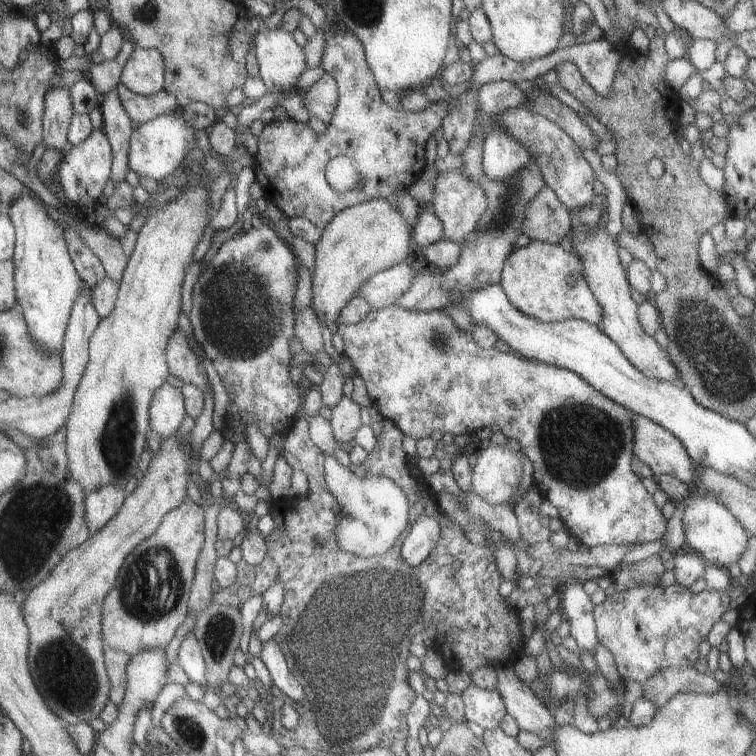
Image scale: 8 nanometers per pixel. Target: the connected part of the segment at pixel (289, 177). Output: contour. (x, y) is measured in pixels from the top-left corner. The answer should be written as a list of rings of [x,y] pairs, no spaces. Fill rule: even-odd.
[[[339,25],[328,30],[319,67],[323,69],[323,73],[328,73],[333,78],[339,90],[336,109],[330,122],[325,125],[325,132],[315,134],[307,124],[295,122],[290,118],[286,122],[271,121],[269,124],[260,125],[254,131],[257,137],[257,152],[252,156],[252,169],[255,181],[261,187],[266,201],[271,200],[288,219],[302,217],[322,230],[341,210],[376,197],[386,199],[396,206],[397,197],[419,178],[425,168],[424,145],[433,132],[441,127],[443,118],[450,110],[450,104],[446,99],[431,103],[430,106],[418,112],[397,110],[384,104],[371,72],[367,69],[362,45],[350,31]],[[338,155],[350,157],[358,167],[359,185],[354,189],[335,191],[324,180],[323,170],[327,162]],[[397,185],[400,185],[400,191],[395,190]]]

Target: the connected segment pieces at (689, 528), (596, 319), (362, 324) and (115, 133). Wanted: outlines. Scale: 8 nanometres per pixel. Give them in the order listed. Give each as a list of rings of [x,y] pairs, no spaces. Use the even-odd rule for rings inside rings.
[[[698,490],[689,493],[688,504],[682,513],[684,548],[697,553],[707,565],[718,565],[729,569],[739,561],[747,547],[747,534],[731,512],[718,500]]]
[[[531,240],[526,246],[513,248],[503,262],[498,284],[516,310],[540,322],[571,318],[597,325],[601,321],[602,309],[582,276],[582,263],[562,243]]]
[[[392,304],[392,306],[383,309],[371,309],[359,322],[351,325],[339,325],[334,328],[334,331],[343,339],[342,355],[347,357],[353,364],[355,375],[363,382],[373,407],[381,417],[390,421],[395,426],[395,429],[401,432],[403,437],[409,437],[417,442],[422,437],[429,437],[431,432],[435,432],[435,430],[438,430],[443,435],[449,433],[455,436],[462,433],[473,434],[478,428],[495,424],[506,439],[513,438],[519,442],[520,452],[529,459],[533,467],[531,476],[533,488],[541,494],[543,500],[549,502],[557,510],[558,518],[561,520],[564,529],[570,536],[577,538],[579,544],[585,544],[589,548],[606,545],[640,545],[663,537],[667,520],[663,518],[659,508],[655,506],[652,495],[647,493],[640,478],[630,470],[631,456],[633,456],[632,441],[634,438],[633,413],[596,392],[577,374],[560,367],[515,355],[512,352],[501,353],[493,347],[489,349],[478,348],[470,338],[469,331],[458,330],[451,318],[439,309],[415,313]]]
[[[114,88],[101,101],[103,117],[102,130],[105,132],[114,154],[111,180],[119,185],[125,181],[129,167],[130,141],[135,131],[135,124],[123,107]]]

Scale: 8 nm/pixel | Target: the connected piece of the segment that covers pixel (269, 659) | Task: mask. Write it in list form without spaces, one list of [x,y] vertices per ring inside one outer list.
[[[267,638],[266,642],[261,642],[259,658],[265,665],[272,684],[293,703],[301,703],[305,698],[305,692],[301,684],[293,676],[288,668],[288,663],[282,651],[277,647],[273,638]]]

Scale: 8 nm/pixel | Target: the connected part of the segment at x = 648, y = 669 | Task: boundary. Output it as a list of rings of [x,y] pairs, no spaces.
[[[676,583],[668,588],[661,588],[656,584],[615,591],[593,608],[592,618],[597,643],[612,655],[616,672],[621,680],[643,683],[647,678],[664,669],[693,667],[699,658],[698,645],[706,640],[706,635],[713,624],[718,622],[727,610],[730,602],[727,593],[704,589],[699,594],[691,594],[687,588]]]

